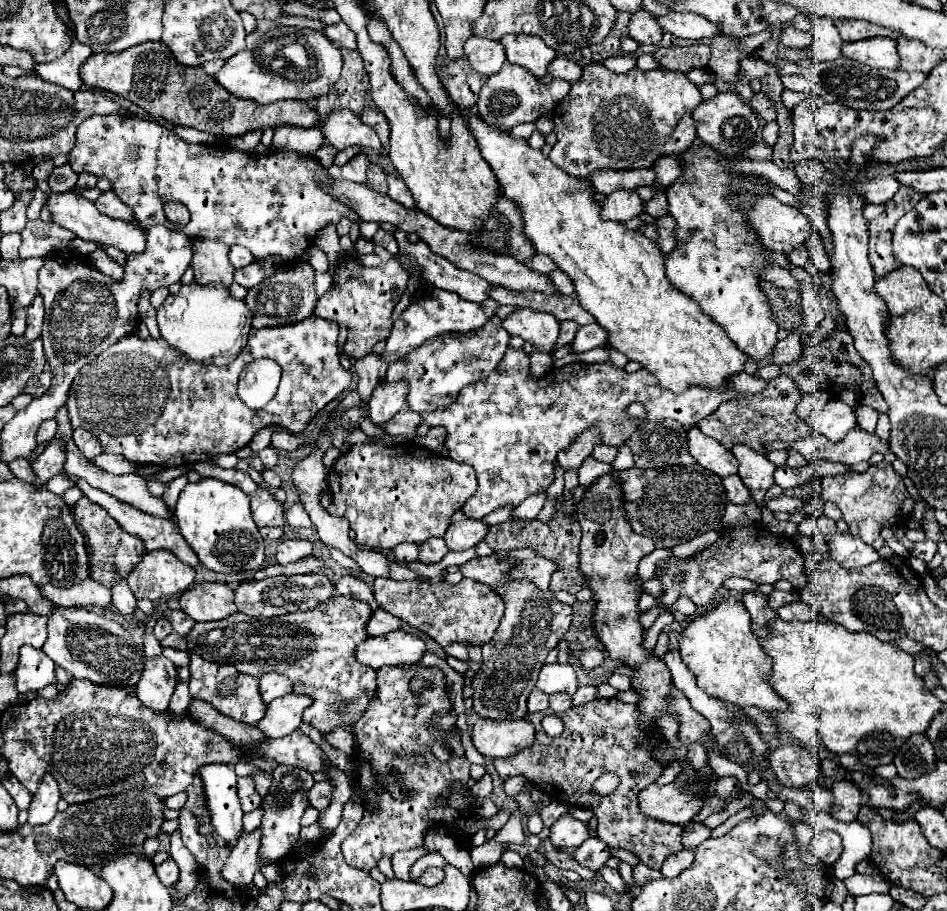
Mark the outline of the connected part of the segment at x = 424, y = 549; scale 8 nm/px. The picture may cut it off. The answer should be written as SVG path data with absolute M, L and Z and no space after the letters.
M430 538L424 544L420 544L420 552L418 552L418 562L422 564L436 564L440 562L444 556L448 554L448 548L444 544L442 538Z

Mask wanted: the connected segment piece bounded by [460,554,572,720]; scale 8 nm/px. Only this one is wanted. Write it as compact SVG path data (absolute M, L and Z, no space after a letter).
M496 554L474 558L460 566L466 578L496 586L506 612L490 644L482 648L484 662L474 676L474 712L492 720L518 720L528 714L526 698L536 686L538 672L548 652L564 638L572 622L572 606L562 604L552 592L542 592L530 580L508 580L508 572L518 564L516 558L498 558Z

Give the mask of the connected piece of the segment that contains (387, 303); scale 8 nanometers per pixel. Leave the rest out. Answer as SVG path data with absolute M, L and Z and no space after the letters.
M354 256L344 258L334 274L332 288L318 300L314 314L326 320L334 320L338 324L344 324L348 328L348 340L344 346L344 352L352 358L366 356L372 352L372 346L380 340L388 340L390 328L392 328L392 310L400 302L400 296L404 294L408 284L406 270L398 264L396 258L376 266L366 268L356 260Z

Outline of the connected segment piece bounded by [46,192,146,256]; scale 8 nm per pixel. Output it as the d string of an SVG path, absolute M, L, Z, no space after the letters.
M62 192L62 194L50 194L48 196L48 204L46 204L54 216L54 222L60 224L62 228L74 232L78 238L86 240L86 242L94 242L100 246L114 246L120 252L134 256L134 254L142 254L146 250L146 232L134 224L126 224L124 220L114 220L108 216L102 216L94 202L74 194L74 192Z

